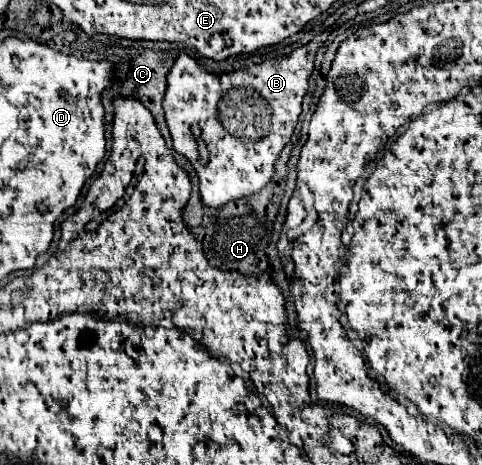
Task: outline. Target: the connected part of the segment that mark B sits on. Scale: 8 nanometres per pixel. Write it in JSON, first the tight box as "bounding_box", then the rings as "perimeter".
{"bounding_box":[164,46,316,208],"perimeter":[[[300,46],[292,54],[266,60],[262,64],[238,68],[234,72],[216,76],[202,70],[194,58],[180,54],[168,74],[168,90],[164,96],[166,124],[172,134],[174,150],[190,160],[200,178],[202,204],[210,208],[220,208],[238,198],[258,192],[264,184],[270,182],[274,174],[274,164],[282,148],[290,142],[294,126],[302,112],[302,100],[308,92],[308,80],[314,70],[316,48]]]}

